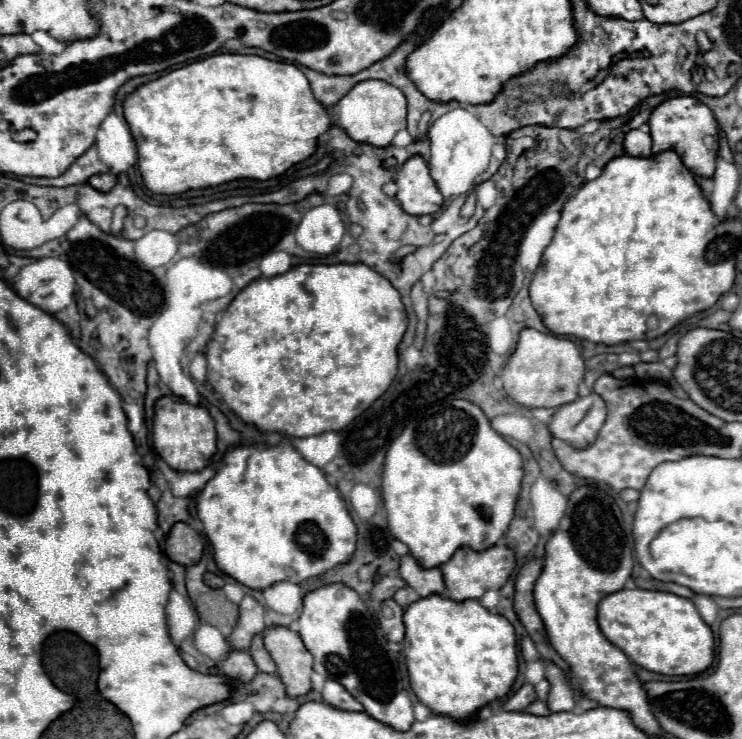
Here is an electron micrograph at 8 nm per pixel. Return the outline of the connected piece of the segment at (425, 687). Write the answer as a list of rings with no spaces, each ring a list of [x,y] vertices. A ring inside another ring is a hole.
[[[428,596],[410,604],[404,612],[406,638],[404,656],[410,684],[416,698],[434,714],[456,716],[456,720],[472,720],[486,704],[506,696],[518,674],[516,634],[514,626],[500,614],[490,614],[478,600],[454,602],[446,596]]]

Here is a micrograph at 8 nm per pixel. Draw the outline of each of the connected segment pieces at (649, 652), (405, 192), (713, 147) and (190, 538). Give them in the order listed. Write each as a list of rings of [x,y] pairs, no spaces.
[[[626,588],[598,604],[602,634],[638,666],[664,676],[696,676],[714,662],[714,634],[700,618],[694,602],[670,592]]]
[[[412,156],[396,174],[398,194],[396,200],[410,216],[436,214],[444,198],[436,188],[436,182],[430,176],[430,170],[422,156]]]
[[[678,96],[662,102],[648,120],[652,136],[652,154],[674,150],[692,174],[712,178],[718,156],[718,124],[708,106],[698,102],[694,96]]]
[[[178,522],[172,526],[166,538],[164,550],[172,562],[182,564],[182,566],[192,566],[192,564],[198,564],[198,560],[202,558],[204,544],[202,544],[200,534],[192,526]]]

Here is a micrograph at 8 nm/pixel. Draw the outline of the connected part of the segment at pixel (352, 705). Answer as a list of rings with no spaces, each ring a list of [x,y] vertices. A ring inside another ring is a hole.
[[[326,680],[324,688],[322,688],[322,700],[338,710],[354,710],[354,712],[362,712],[362,704],[358,700],[354,700],[350,696],[350,692],[338,684],[336,680]]]

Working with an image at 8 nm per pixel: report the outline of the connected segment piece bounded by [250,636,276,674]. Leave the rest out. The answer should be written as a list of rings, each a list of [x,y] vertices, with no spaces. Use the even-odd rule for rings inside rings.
[[[256,636],[256,638],[252,640],[250,656],[252,656],[252,660],[256,662],[256,666],[258,666],[258,670],[260,670],[260,672],[276,674],[276,664],[274,664],[274,660],[270,658],[270,654],[266,652],[264,642],[262,642],[262,636]]]

